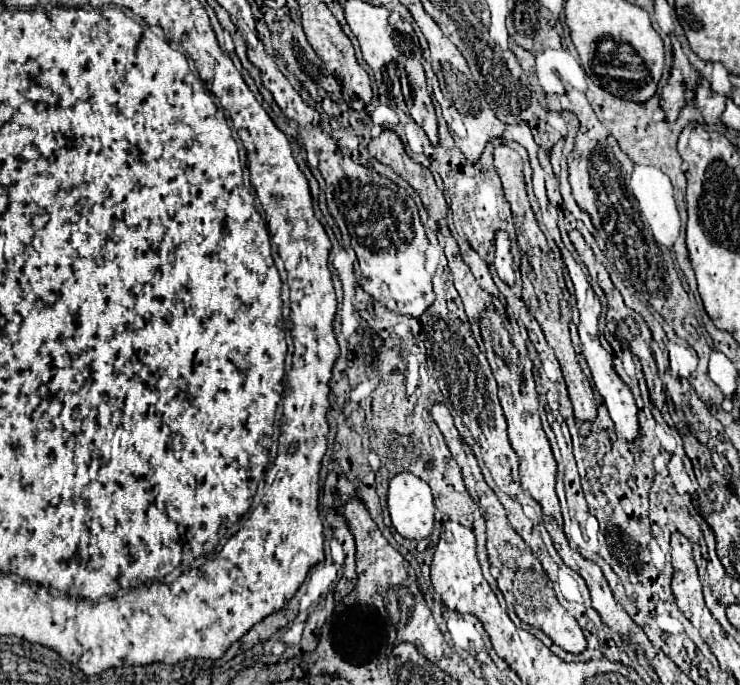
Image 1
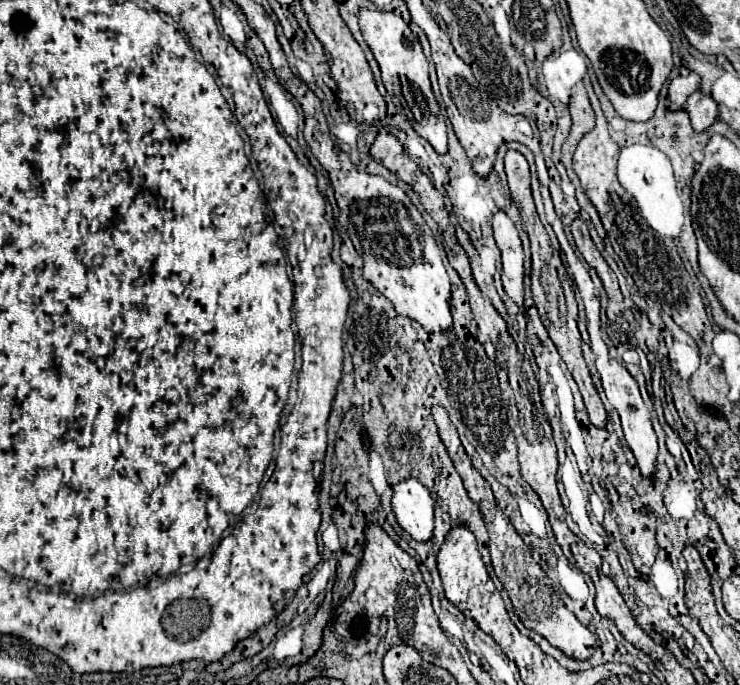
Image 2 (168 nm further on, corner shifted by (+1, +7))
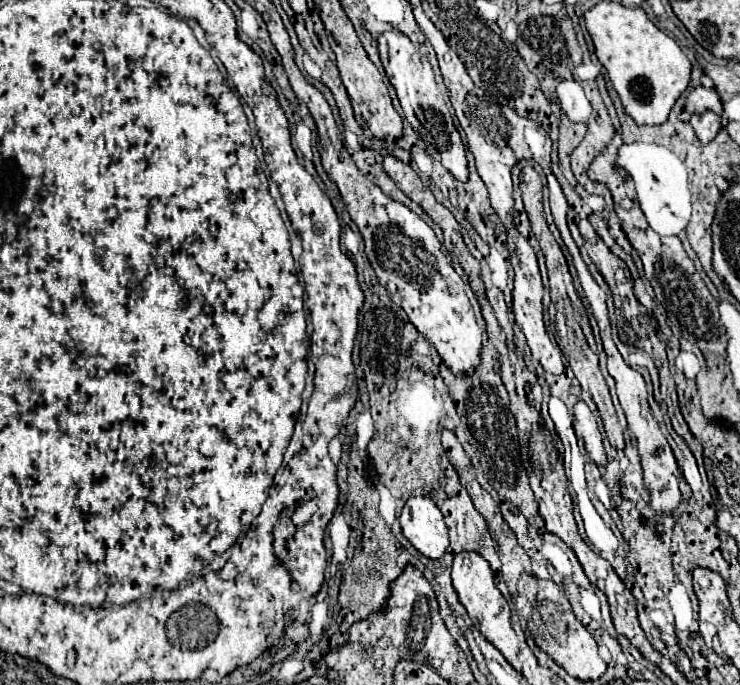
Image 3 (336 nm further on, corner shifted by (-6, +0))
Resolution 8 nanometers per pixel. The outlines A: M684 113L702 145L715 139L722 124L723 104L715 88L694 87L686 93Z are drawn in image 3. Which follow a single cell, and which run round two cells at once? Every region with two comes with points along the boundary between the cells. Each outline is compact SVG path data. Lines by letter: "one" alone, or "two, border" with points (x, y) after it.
A: two, border (688, 115), (709, 109), (721, 116)

